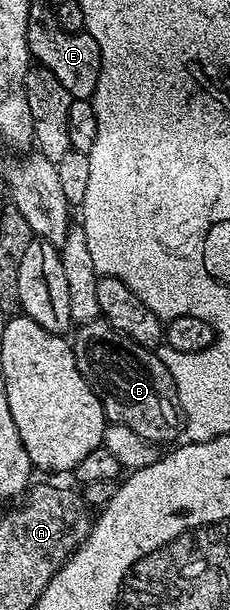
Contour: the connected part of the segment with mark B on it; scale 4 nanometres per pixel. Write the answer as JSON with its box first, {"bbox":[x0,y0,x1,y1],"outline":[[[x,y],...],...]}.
{"bbox":[73,318,181,446],"outline":[[[102,318],[78,325],[74,329],[74,336],[73,347],[77,366],[95,391],[102,394],[103,413],[107,415],[110,423],[129,426],[135,434],[156,446],[163,446],[166,440],[171,440],[178,434],[179,424],[181,425],[181,405],[177,398],[175,379],[169,374],[166,359],[163,356],[159,357],[158,351],[133,342],[133,338],[129,338]]]}

